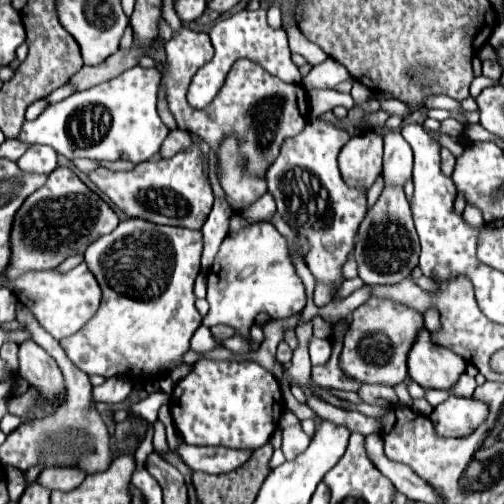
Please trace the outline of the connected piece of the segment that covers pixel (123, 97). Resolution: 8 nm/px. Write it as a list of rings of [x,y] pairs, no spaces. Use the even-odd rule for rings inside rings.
[[[135,66],[123,74],[101,82],[83,92],[49,104],[37,120],[25,120],[19,132],[23,144],[47,144],[63,154],[67,160],[91,158],[99,162],[131,160],[135,164],[151,160],[159,154],[169,128],[157,114],[157,88],[159,70]]]

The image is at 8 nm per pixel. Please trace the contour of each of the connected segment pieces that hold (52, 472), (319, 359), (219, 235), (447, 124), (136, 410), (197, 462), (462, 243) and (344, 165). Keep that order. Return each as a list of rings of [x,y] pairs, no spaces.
[[[43,468],[39,472],[39,476],[35,478],[37,484],[43,484],[45,488],[51,490],[61,490],[61,492],[69,492],[73,488],[77,488],[85,478],[85,472],[77,470],[77,468]]]
[[[313,338],[311,344],[309,344],[309,352],[311,352],[311,364],[317,366],[317,364],[325,364],[331,356],[331,342],[325,338],[325,340],[319,340],[319,338]]]
[[[215,196],[213,210],[211,210],[205,226],[201,228],[203,238],[205,238],[205,248],[203,248],[203,256],[201,256],[203,270],[213,264],[213,258],[215,258],[223,238],[229,232],[229,216],[231,216],[231,206],[223,198]]]
[[[447,118],[441,122],[441,134],[447,134],[447,136],[459,136],[463,134],[463,124],[457,122],[455,118]]]
[[[155,392],[149,394],[145,400],[139,400],[135,404],[129,406],[129,410],[141,418],[145,418],[147,422],[155,422],[157,420],[157,410],[169,402],[169,394],[165,392]]]
[[[183,444],[177,448],[177,454],[193,470],[207,474],[221,474],[239,468],[249,460],[253,450],[235,450],[235,448],[215,448],[215,446],[189,446]]]
[[[405,124],[401,128],[401,134],[409,142],[415,154],[415,166],[413,166],[415,192],[411,198],[411,210],[413,210],[419,242],[421,242],[419,268],[423,270],[425,276],[435,278],[435,280],[447,280],[457,274],[467,274],[469,278],[473,278],[475,284],[485,284],[485,280],[489,278],[485,274],[491,274],[491,272],[481,270],[475,256],[477,234],[481,228],[467,226],[463,218],[453,212],[455,184],[451,178],[441,174],[439,144],[419,124]]]
[[[377,130],[353,136],[339,154],[339,168],[349,186],[369,188],[381,172],[383,138]]]

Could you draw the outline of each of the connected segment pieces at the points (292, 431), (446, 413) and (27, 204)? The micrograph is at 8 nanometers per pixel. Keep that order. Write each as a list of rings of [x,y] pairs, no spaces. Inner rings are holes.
[[[301,424],[283,428],[283,444],[281,444],[281,450],[283,450],[285,458],[287,458],[287,460],[293,460],[297,454],[301,454],[301,452],[307,448],[309,440],[311,440],[311,438],[303,432]]]
[[[449,396],[443,404],[439,404],[429,420],[435,424],[437,436],[443,438],[463,438],[475,432],[479,424],[483,424],[487,416],[487,404],[473,398]]]
[[[55,168],[43,188],[33,192],[15,214],[11,230],[11,268],[9,278],[27,270],[47,270],[59,266],[67,256],[85,252],[99,236],[109,234],[119,224],[119,216],[107,202],[91,192],[71,168]]]

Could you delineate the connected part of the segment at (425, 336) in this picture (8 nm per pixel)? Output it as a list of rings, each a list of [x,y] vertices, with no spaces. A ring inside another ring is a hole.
[[[421,330],[417,342],[409,352],[409,376],[423,388],[451,390],[465,372],[465,360],[451,350],[439,348],[431,342],[429,332]]]

